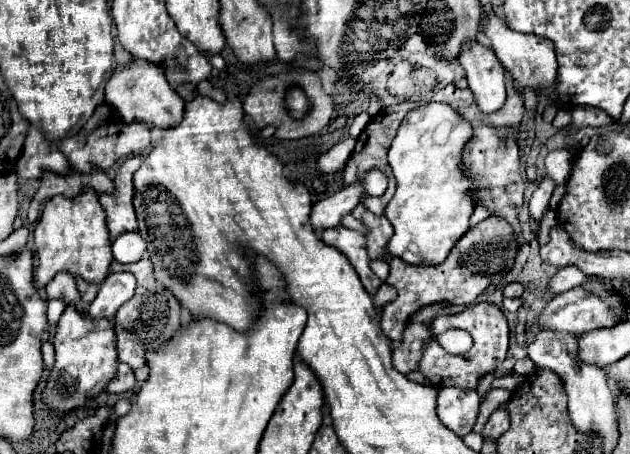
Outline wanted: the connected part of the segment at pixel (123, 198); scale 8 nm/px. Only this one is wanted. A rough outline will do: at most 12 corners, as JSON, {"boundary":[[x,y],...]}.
{"boundary":[[147,152],[127,158],[115,176],[113,196],[99,196],[109,240],[137,230],[133,172]]}

